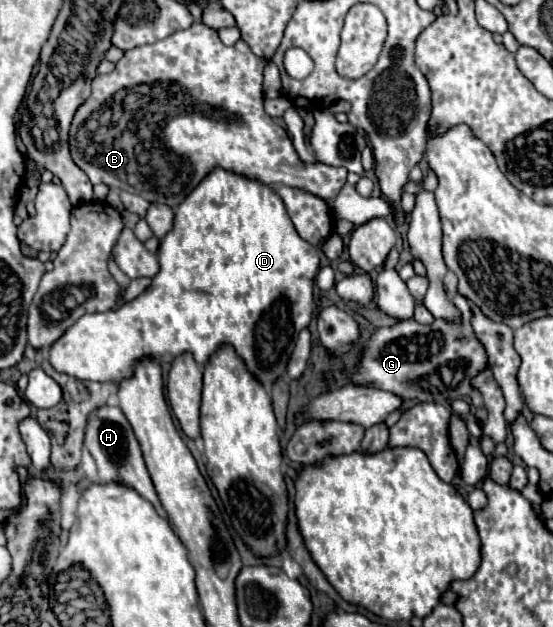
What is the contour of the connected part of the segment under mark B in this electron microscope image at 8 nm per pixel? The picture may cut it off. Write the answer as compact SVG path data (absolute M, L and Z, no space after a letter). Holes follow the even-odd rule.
M200 21L152 45L134 47L112 73L94 77L92 95L78 107L70 125L72 161L94 185L122 185L172 209L216 165L266 185L284 183L318 197L336 197L348 171L324 163L306 165L298 157L288 133L262 109L264 65L244 41L226 47L214 29ZM156 83L168 83L168 97L152 95ZM138 85L150 85L150 95L136 97Z

